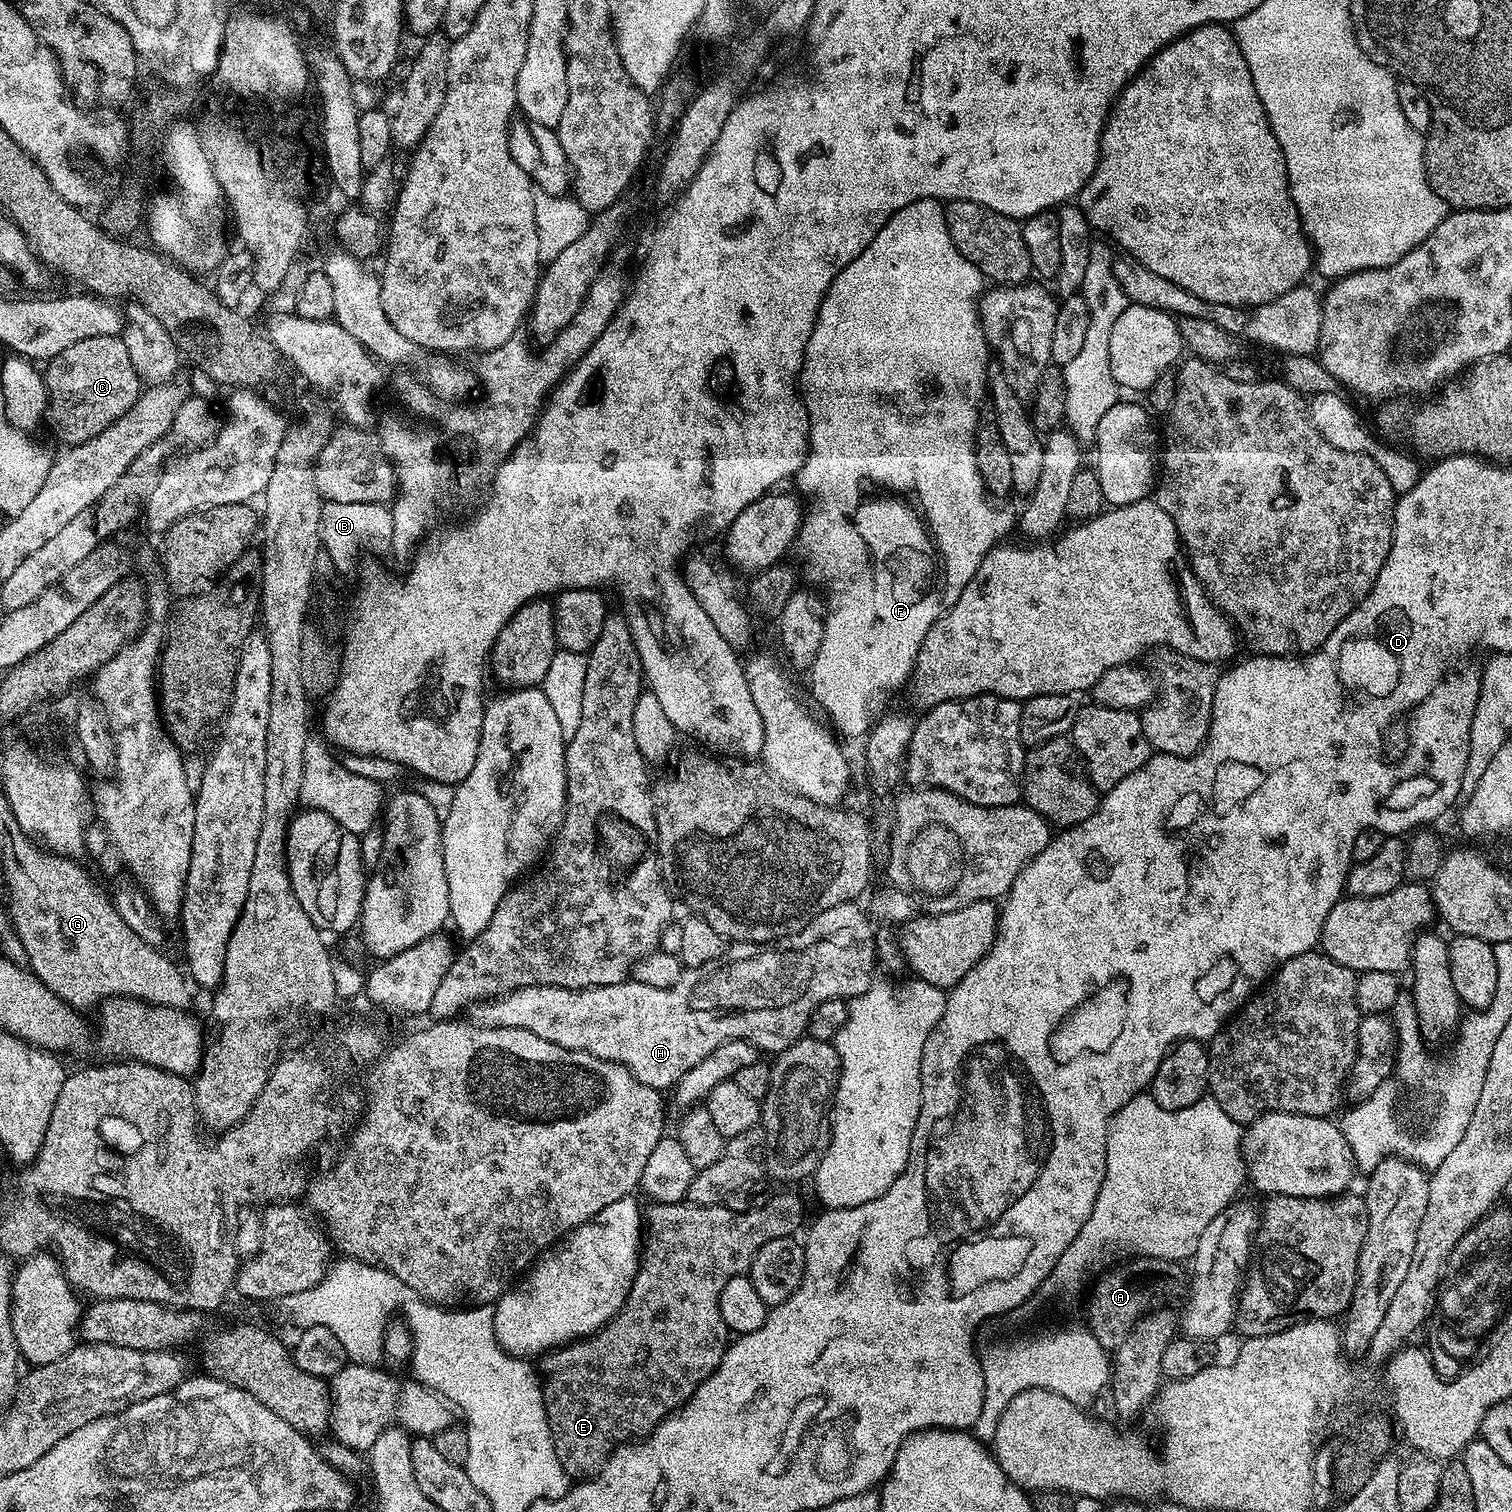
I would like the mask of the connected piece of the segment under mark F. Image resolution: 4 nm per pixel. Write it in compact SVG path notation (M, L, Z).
M919 200L914 202L910 206L906 206L902 210L898 210L898 214L894 214L886 222L886 226L882 226L880 233L874 238L874 242L870 242L870 246L866 246L866 250L862 250L862 254L858 254L858 258L854 258L854 262L850 262L850 266L846 266L838 274L838 278L834 278L834 282L830 286L830 290L824 295L824 301L822 306L818 310L818 316L814 322L814 330L810 334L810 342L806 346L804 351L804 366L800 369L800 378L798 381L798 387L804 397L804 405L808 411L808 421L810 422L810 434L808 435L808 457L804 459L804 465L800 468L799 472L794 477L794 484L797 484L801 488L799 491L812 499L812 508L807 509L804 517L804 523L800 526L800 533L796 536L795 547L800 548L800 562L804 568L802 569L802 576L812 584L824 588L828 596L828 614L825 613L823 617L824 630L822 636L822 646L818 650L818 658L814 662L814 666L810 669L810 676L812 676L812 696L818 703L824 707L826 715L832 719L831 727L835 729L839 735L844 736L859 736L864 738L868 735L869 729L874 724L874 717L872 718L872 707L876 704L876 699L883 694L887 688L896 688L904 680L904 675L911 673L914 668L914 661L918 650L922 646L922 642L926 638L926 634L930 630L930 626L934 626L934 622L941 614L948 610L948 607L955 602L958 598L958 594L962 594L962 590L966 590L966 586L970 582L970 578L974 578L974 574L978 570L978 566L982 562L982 558L986 558L986 554L991 548L996 547L1005 539L1004 536L1011 528L1014 528L1014 516L1011 516L1008 512L999 512L990 499L990 493L985 488L980 475L978 474L978 462L976 461L976 430L981 423L982 415L980 416L979 408L980 403L985 403L986 389L990 379L990 371L988 372L988 356L990 360L990 349L988 341L984 338L984 331L980 325L980 310L978 307L978 301L981 299L982 293L986 288L986 277L978 270L978 266L974 266L970 263L961 252L956 249L956 246L950 234L948 233L948 227L944 221L945 205L938 200Z

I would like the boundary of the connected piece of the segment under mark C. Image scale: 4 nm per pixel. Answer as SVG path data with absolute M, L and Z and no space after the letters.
M120 336L82 338L82 342L66 346L62 354L47 361L42 375L48 392L48 416L68 446L102 434L106 426L134 406L142 391L140 376L134 370L134 362L130 362L130 350L126 350L126 342Z

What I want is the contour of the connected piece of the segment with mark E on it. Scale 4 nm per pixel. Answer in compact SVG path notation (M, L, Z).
M777 1191L771 1198L766 1202L766 1206L758 1206L754 1210L746 1210L745 1212L735 1212L734 1210L730 1210L729 1208L724 1207L723 1204L693 1204L691 1202L681 1202L679 1204L658 1204L653 1203L651 1205L652 1209L647 1209L646 1212L646 1231L642 1236L642 1251L640 1253L640 1269L636 1272L636 1277L634 1278L634 1282L630 1286L630 1290L626 1294L626 1298L624 1299L624 1304L621 1306L616 1312L616 1316L608 1321L607 1324L604 1325L603 1328L598 1332L592 1333L591 1336L586 1336L578 1340L572 1341L571 1344L561 1344L541 1355L539 1357L540 1360L540 1368L538 1364L538 1372L542 1377L542 1403L544 1409L546 1410L546 1418L548 1419L548 1425L550 1426L550 1434L554 1438L554 1450L558 1454L558 1462L562 1462L562 1470L566 1470L566 1474L570 1478L587 1478L589 1476L596 1475L598 1469L603 1465L604 1461L608 1459L609 1456L612 1455L613 1452L616 1451L617 1448L622 1444L626 1444L629 1442L635 1442L645 1436L648 1435L649 1432L653 1432L655 1428L661 1424L661 1422L667 1418L667 1416L671 1416L673 1412L676 1411L677 1408L683 1406L683 1404L688 1401L692 1395L694 1394L694 1390L698 1390L698 1386L700 1383L706 1378L710 1378L710 1374L712 1371L716 1369L716 1367L722 1362L722 1358L724 1357L724 1352L728 1349L730 1343L730 1333L728 1327L726 1326L726 1322L722 1322L722 1310L720 1309L720 1295L722 1294L722 1286L726 1286L726 1282L730 1282L730 1278L734 1278L735 1276L745 1275L751 1269L752 1263L754 1262L754 1258L758 1254L758 1250L762 1250L762 1246L766 1246L766 1242L770 1242L774 1238L782 1238L783 1236L796 1236L799 1233L800 1223L801 1228L805 1223L804 1220L804 1204L799 1200L798 1197L795 1196L792 1192L780 1192Z

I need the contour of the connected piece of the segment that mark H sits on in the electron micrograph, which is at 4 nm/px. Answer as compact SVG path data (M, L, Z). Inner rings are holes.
M849 902L834 906L824 913L818 914L813 920L796 935L787 938L777 938L767 946L754 943L733 943L725 947L722 958L714 958L714 962L706 962L706 966L698 966L684 970L678 982L668 989L659 989L655 986L642 985L631 978L623 984L614 986L598 986L597 988L559 988L558 986L526 986L513 992L507 992L504 996L498 996L494 1000L482 1000L479 1004L473 1004L467 1009L466 1016L473 1024L479 1024L484 1028L521 1028L530 1030L530 1034L538 1034L538 1038L546 1038L546 1042L554 1042L558 1046L566 1046L570 1050L582 1050L594 1054L598 1058L613 1060L615 1064L626 1066L638 1078L640 1082L661 1090L671 1089L677 1081L686 1074L686 1070L694 1070L710 1050L722 1046L728 1040L745 1040L755 1046L761 1053L775 1054L786 1050L795 1040L805 1035L810 1014L821 1002L827 1002L830 998L842 998L849 1001L853 996L862 994L868 989L870 977L868 977L868 956L870 960L870 932L868 936L869 913L859 908L859 903Z

